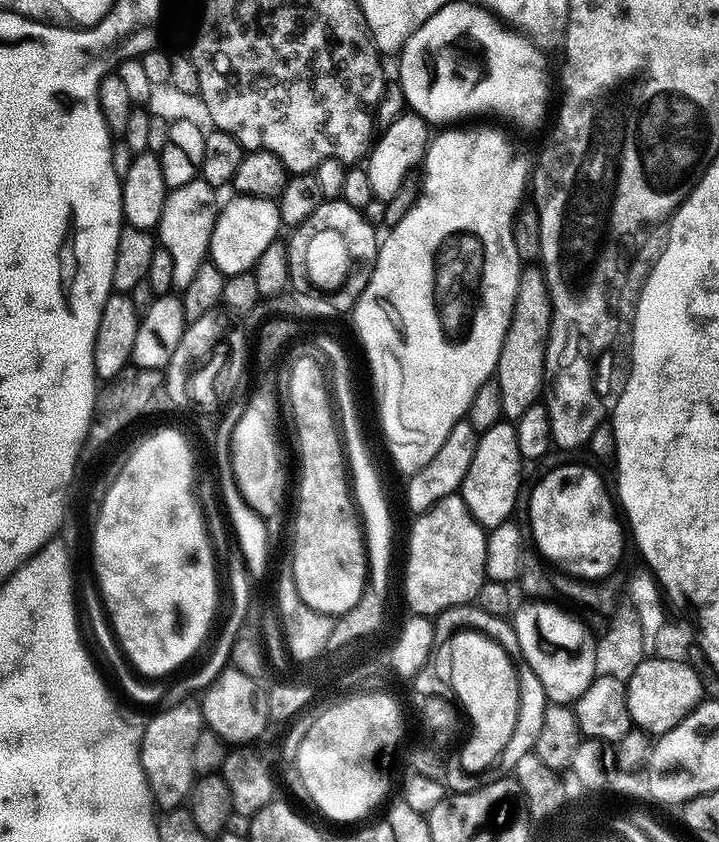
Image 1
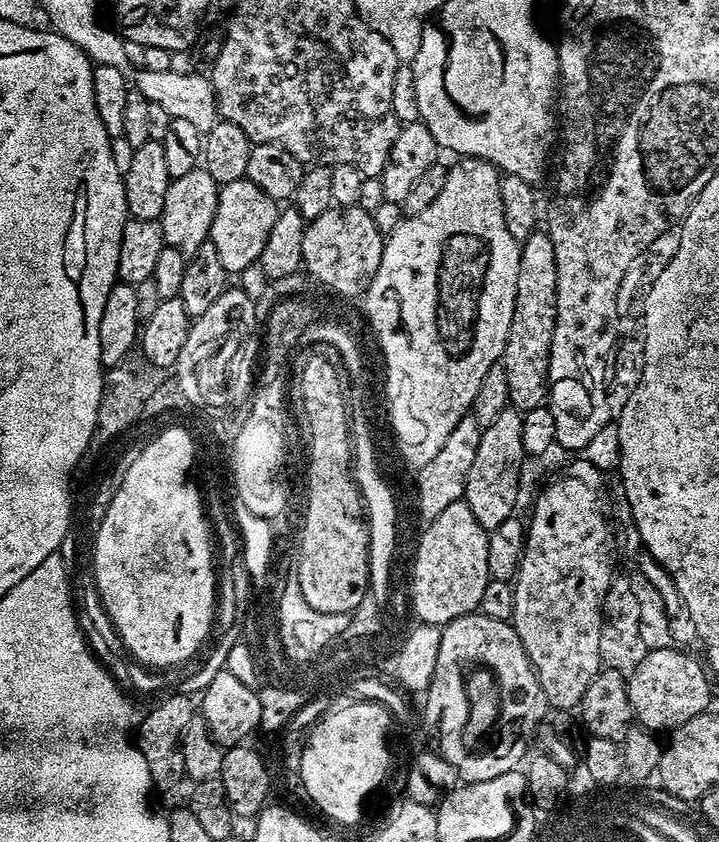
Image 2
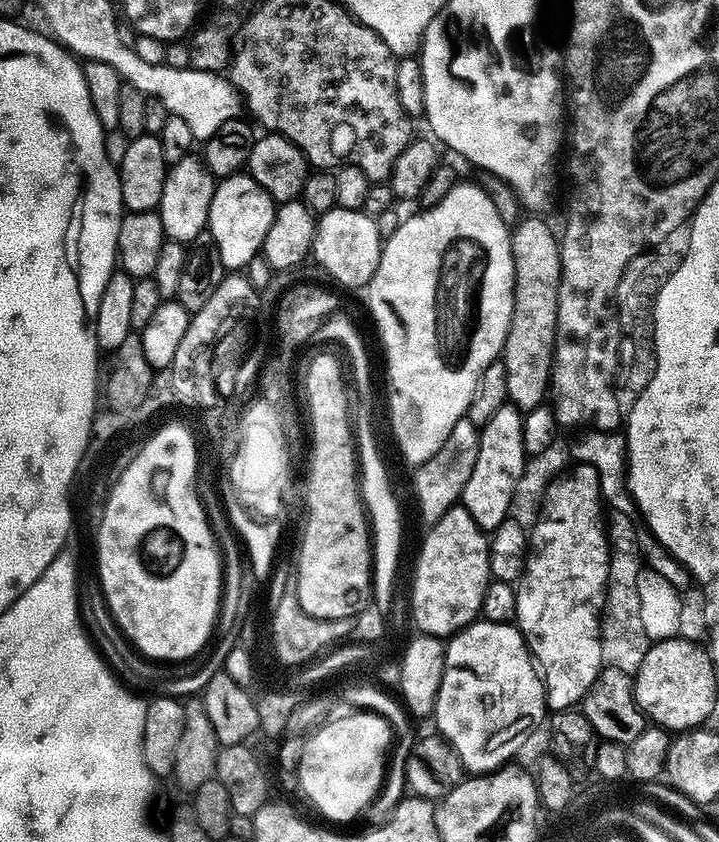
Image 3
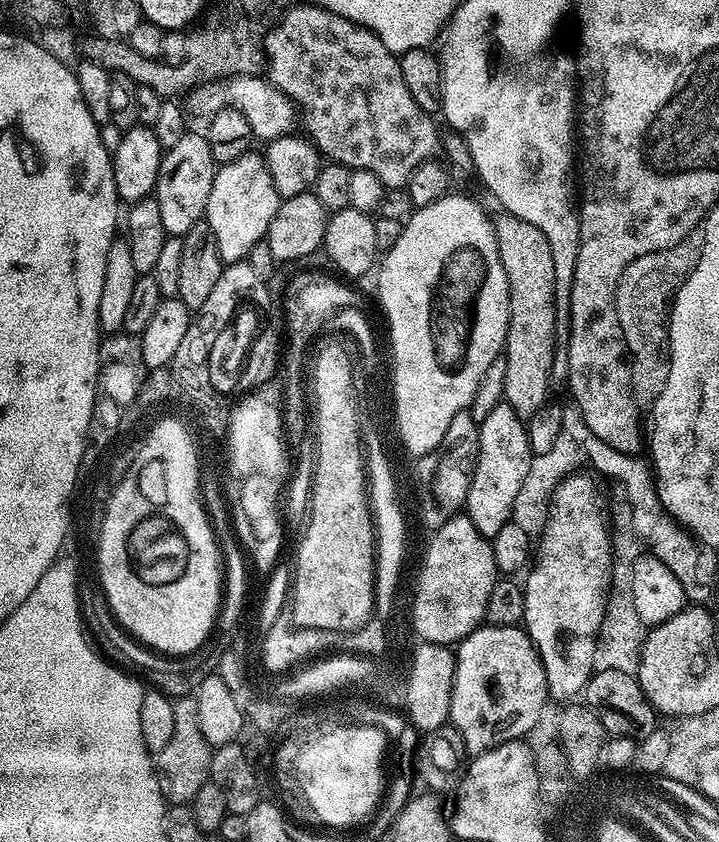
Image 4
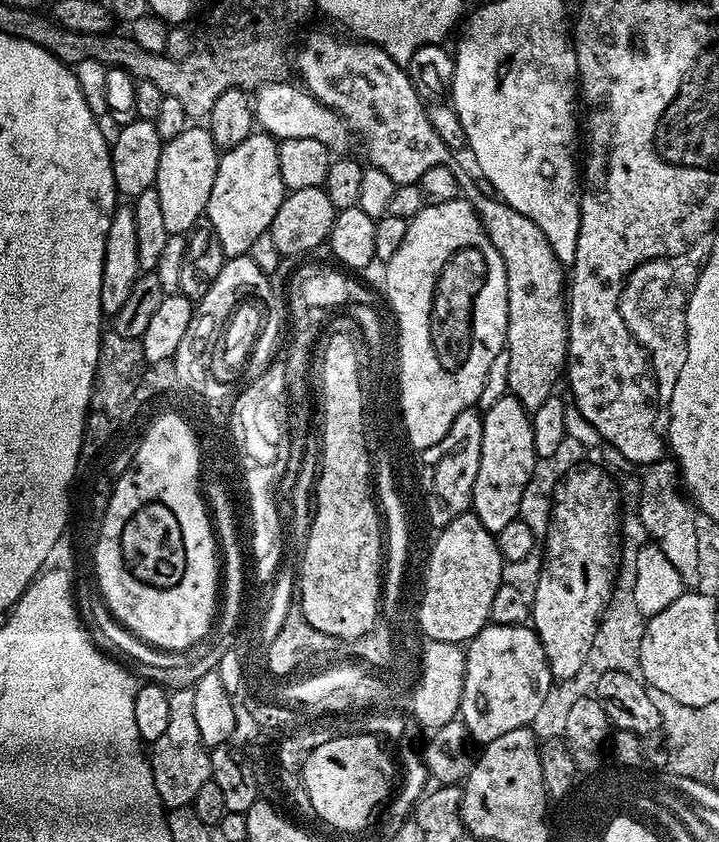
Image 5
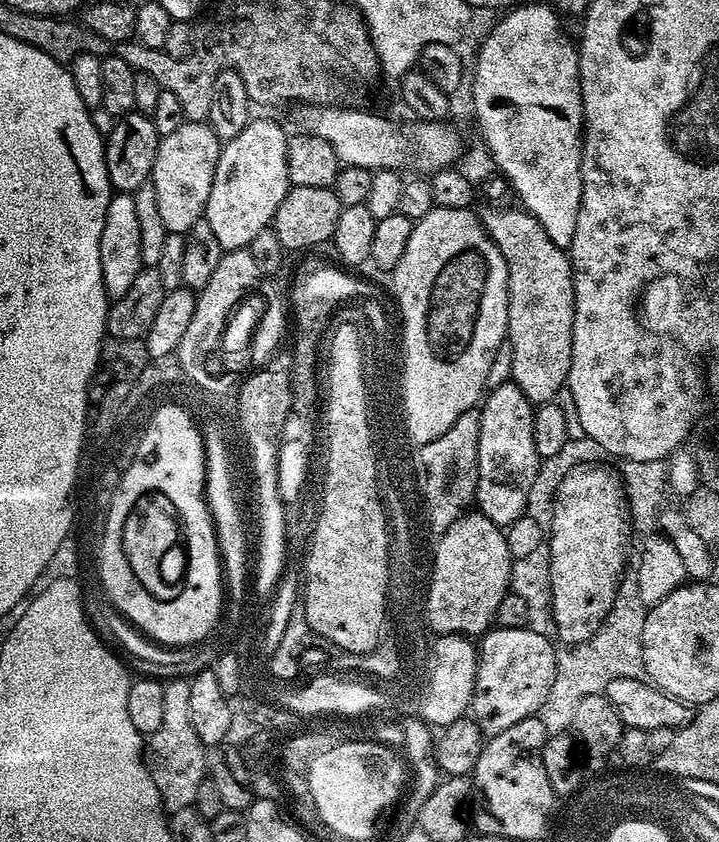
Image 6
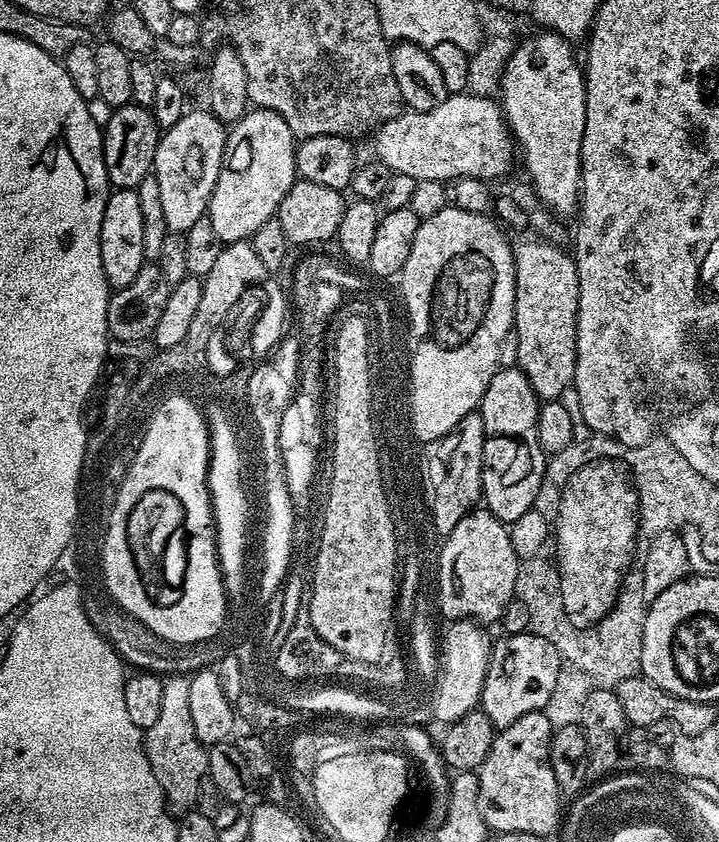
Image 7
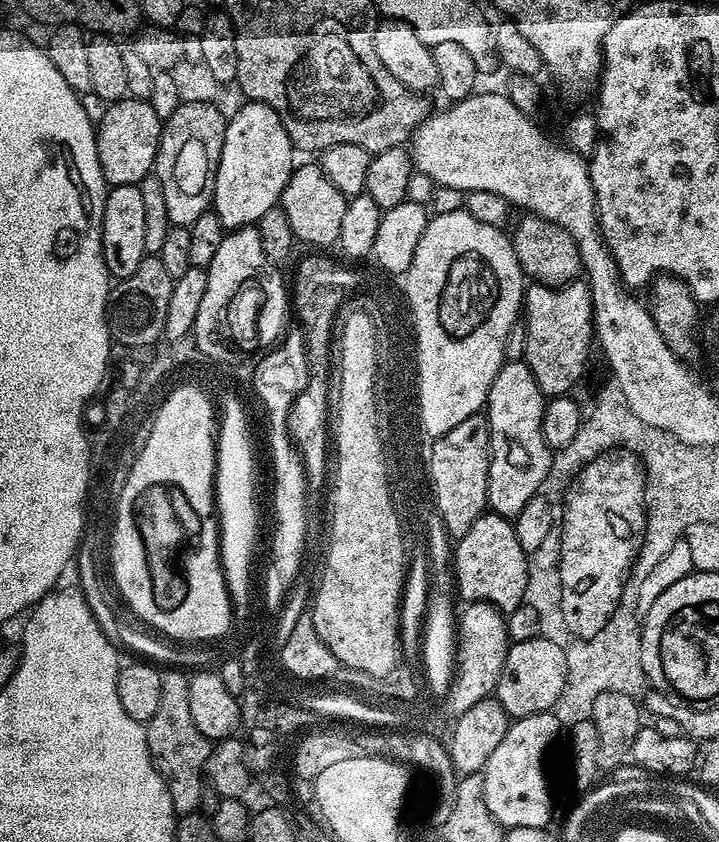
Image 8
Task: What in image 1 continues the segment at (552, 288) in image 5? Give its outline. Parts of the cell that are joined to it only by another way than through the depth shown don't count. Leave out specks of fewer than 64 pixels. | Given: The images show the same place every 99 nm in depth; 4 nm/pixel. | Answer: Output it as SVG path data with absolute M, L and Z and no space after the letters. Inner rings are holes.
M521 267L518 294L514 298L510 326L506 330L506 338L502 342L502 350L498 354L494 373L498 390L502 390L502 410L505 421L515 422L518 418L522 418L522 414L526 414L530 406L538 403L545 391L544 363L551 325L552 299L548 293L548 283L544 277L543 267Z

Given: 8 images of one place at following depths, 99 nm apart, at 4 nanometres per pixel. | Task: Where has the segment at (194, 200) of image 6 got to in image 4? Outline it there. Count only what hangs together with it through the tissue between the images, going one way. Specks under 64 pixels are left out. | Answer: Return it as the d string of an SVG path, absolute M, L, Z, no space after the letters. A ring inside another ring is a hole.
M192 130L185 131L175 146L170 146L160 158L158 182L154 198L162 213L162 226L169 236L184 236L199 220L205 219L210 198L210 186L214 186L217 170L214 154L210 154L207 135L200 136Z

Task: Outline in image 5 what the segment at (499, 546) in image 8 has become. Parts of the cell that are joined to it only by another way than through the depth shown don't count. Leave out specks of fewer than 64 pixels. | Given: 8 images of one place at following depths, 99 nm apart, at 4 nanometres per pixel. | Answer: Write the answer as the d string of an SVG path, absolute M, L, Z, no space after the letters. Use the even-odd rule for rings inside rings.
M469 510L458 514L454 522L435 533L436 541L430 544L430 560L428 571L428 597L422 598L422 624L421 630L428 640L450 642L463 645L472 640L481 630L487 628L490 621L490 606L494 603L494 594L498 594L503 584L503 566L505 564L502 554L496 545L493 532L486 530L476 513Z

